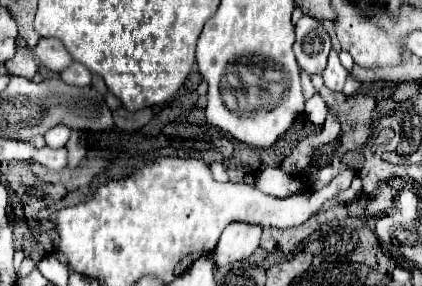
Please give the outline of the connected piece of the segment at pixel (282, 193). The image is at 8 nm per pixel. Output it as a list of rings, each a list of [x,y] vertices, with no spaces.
[[[266,167],[254,183],[260,191],[264,191],[266,195],[272,197],[284,198],[294,195],[300,191],[302,183],[292,175],[292,173],[284,173],[278,167]]]

